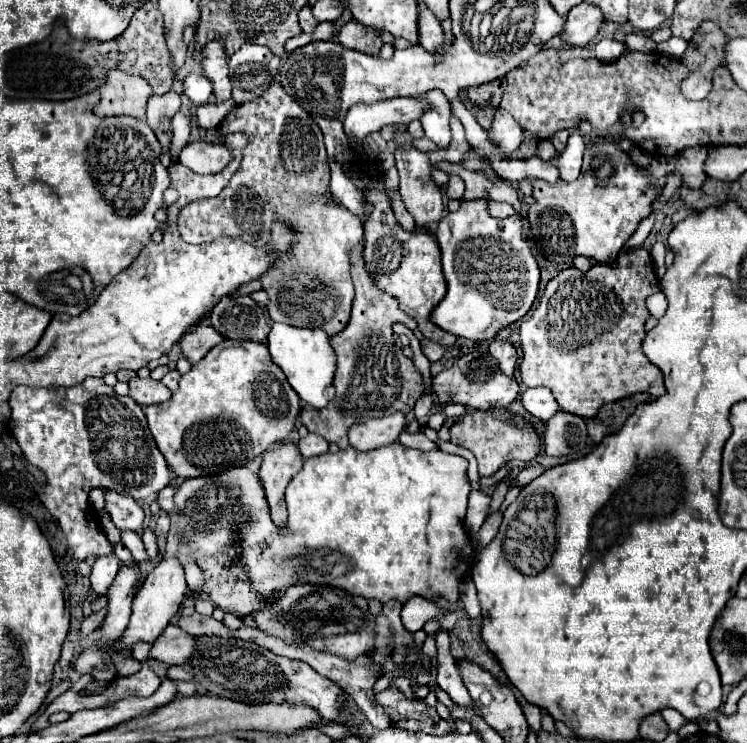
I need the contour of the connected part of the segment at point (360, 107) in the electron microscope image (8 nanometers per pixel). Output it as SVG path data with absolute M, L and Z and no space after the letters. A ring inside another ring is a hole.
M397 97L397 99L387 99L387 101L375 101L371 105L367 103L355 103L347 115L343 117L343 129L347 137L353 139L365 139L371 133L379 133L383 125L391 125L391 123L411 123L415 119L419 119L423 113L423 99L421 97Z

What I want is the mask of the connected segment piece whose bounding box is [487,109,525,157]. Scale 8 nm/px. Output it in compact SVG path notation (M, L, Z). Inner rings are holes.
M497 109L497 113L495 113L492 128L493 131L487 131L487 133L503 157L509 157L519 147L519 143L525 137L521 127L517 125L517 121L509 113L505 113L501 109ZM497 134L500 135L500 138L504 139L502 140L503 142L494 142L498 141L495 138Z

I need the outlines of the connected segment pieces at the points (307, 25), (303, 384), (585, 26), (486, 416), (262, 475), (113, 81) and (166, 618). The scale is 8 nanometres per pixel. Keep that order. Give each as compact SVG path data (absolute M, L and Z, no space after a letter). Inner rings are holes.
M303 7L303 9L299 11L299 25L301 25L301 29L307 31L307 33L317 27L317 21L315 21L315 17L313 17L313 13L311 13L309 7Z
M273 323L267 347L273 363L283 369L289 385L295 389L303 403L319 409L325 407L335 397L333 387L335 353L329 347L329 337L327 333L323 333L323 329L299 329L285 323Z
M579 3L567 13L561 39L573 47L583 47L597 35L601 23L603 23L603 13L599 11L599 7L593 7L589 3Z
M507 409L469 411L461 415L451 427L451 441L455 445L467 447L475 455L481 477L495 475L495 471L499 471L499 467L511 461L513 457L521 457L521 461L531 461L543 451L543 443L533 425L525 417L515 415Z
M275 443L261 457L259 479L265 485L267 503L271 509L271 519L275 525L283 525L287 519L287 509L283 501L283 493L293 475L297 475L303 467L303 457L295 443Z
M117 69L107 71L107 79L99 85L99 103L93 113L99 117L107 115L131 115L143 117L147 99L153 93L151 85L139 75L127 75Z
M179 557L163 559L147 575L143 587L135 595L135 599L133 599L133 615L131 615L129 627L111 649L127 649L131 653L133 643L137 643L137 641L155 641L161 635L161 631L167 627L171 617L177 613L185 593L187 593L187 581L185 581L185 573L183 573L183 565L181 565Z

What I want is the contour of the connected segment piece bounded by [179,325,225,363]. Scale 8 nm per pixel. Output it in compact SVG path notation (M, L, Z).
M197 325L193 327L191 333L187 333L187 337L183 337L179 341L183 355L191 361L197 363L199 359L203 359L207 355L209 349L213 349L215 345L219 345L225 337L219 335L211 325Z

